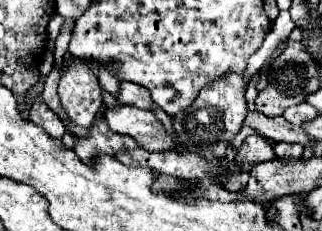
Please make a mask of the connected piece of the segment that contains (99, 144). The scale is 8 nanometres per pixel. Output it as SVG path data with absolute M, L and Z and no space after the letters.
M97 115L97 119L93 121L93 125L89 127L89 137L81 137L75 143L75 153L81 161L93 161L93 157L99 157L101 153L105 155L115 155L119 151L125 149L137 149L137 141L133 141L131 137L113 133L109 129L109 125L105 123L103 115Z

